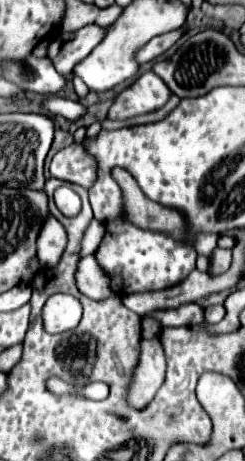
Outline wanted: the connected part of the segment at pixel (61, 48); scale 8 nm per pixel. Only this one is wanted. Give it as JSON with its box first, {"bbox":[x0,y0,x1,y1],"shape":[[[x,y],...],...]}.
{"bbox":[47,25,105,77],"shape":[[[87,25],[75,33],[61,33],[51,41],[47,57],[63,77],[69,77],[73,73],[73,67],[85,59],[97,43],[101,43],[103,35],[105,29],[99,25]]]}

